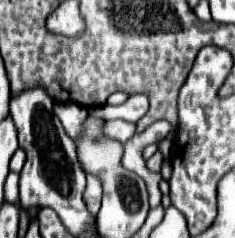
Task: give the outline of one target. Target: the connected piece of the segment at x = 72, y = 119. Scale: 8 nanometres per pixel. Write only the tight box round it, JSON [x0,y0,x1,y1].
[55,102,85,138]

